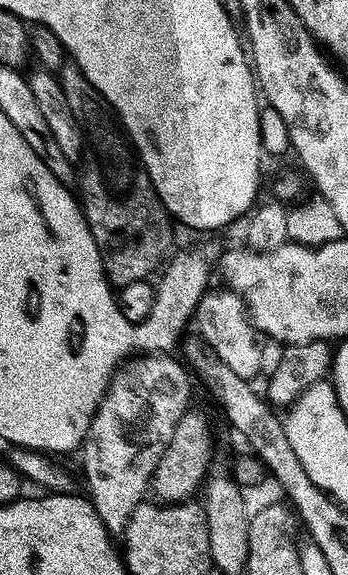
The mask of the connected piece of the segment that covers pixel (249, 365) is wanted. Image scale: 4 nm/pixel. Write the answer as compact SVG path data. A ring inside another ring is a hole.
M227 286L219 287L205 292L198 302L194 317L195 331L210 346L210 350L214 350L214 354L218 354L218 358L222 358L222 362L226 362L226 366L230 366L230 370L238 374L238 378L251 381L252 376L258 375L264 364L264 348L260 345L261 333L248 315L243 298Z

